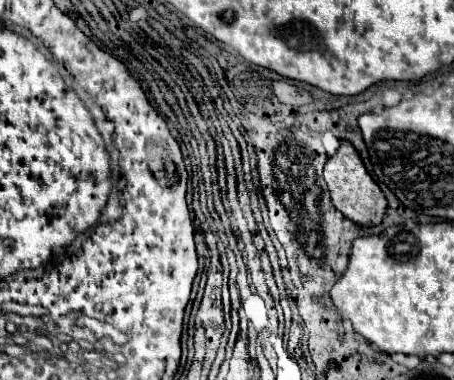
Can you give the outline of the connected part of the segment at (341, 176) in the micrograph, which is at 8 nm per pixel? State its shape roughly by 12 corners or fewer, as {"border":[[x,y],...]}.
{"border":[[348,140],[324,166],[332,204],[378,226],[386,198]]}

